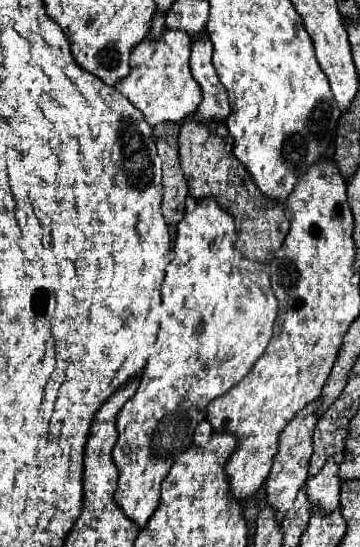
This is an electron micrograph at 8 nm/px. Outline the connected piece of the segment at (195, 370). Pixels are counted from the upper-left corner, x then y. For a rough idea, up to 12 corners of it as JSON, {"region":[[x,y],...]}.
{"region":[[213,197],[177,223],[157,345],[117,415],[139,527],[207,405],[263,355],[267,265]]}

